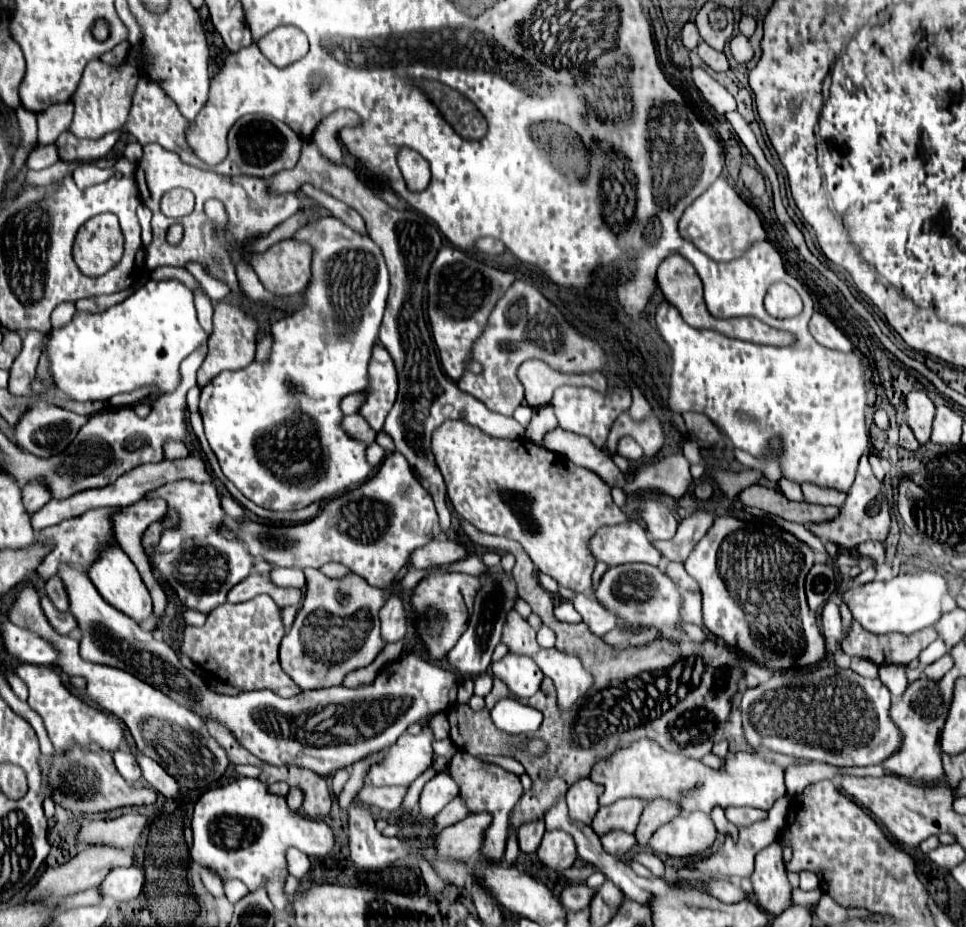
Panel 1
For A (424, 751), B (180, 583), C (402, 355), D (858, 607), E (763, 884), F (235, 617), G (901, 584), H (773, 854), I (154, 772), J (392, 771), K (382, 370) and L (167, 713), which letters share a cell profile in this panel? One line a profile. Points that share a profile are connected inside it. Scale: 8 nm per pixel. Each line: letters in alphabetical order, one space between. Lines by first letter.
A J
B
C
D G
E H
F
I
K
L

